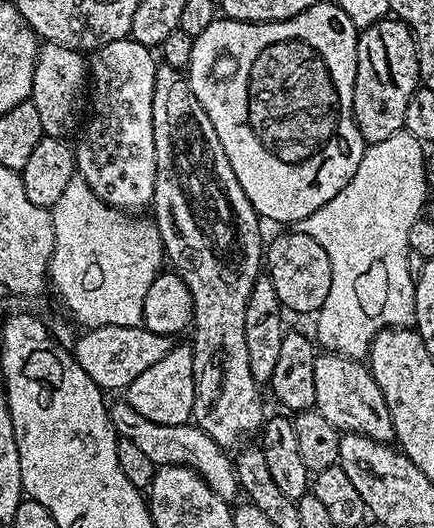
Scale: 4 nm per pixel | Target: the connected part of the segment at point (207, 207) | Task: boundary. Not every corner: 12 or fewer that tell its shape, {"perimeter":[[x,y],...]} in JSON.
{"perimeter":[[155,72],[151,203],[193,301],[192,421],[267,417],[245,309],[262,223],[188,77]]}

